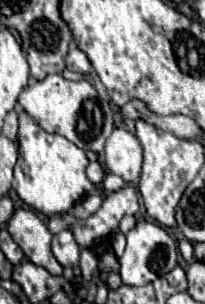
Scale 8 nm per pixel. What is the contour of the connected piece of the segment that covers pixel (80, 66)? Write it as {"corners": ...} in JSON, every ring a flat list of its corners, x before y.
{"corners":[[71,47,69,55,67,55,67,69,75,71,75,73,89,73,91,71,91,63,89,63,87,55,81,49]]}

